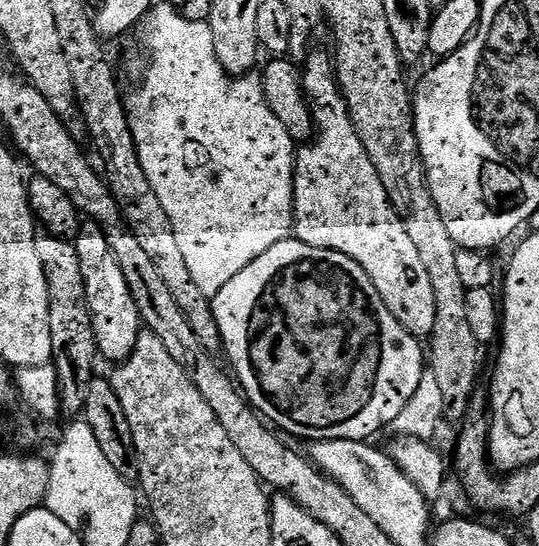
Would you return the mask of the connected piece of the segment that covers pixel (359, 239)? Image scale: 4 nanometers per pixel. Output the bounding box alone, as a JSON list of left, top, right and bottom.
[292,50,435,337]

